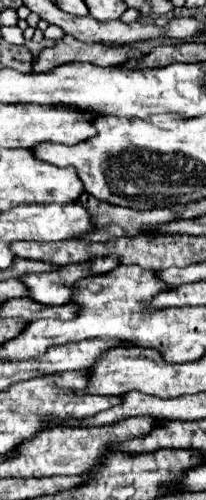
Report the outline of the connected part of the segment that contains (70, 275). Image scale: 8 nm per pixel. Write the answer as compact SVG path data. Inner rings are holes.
M90 263L64 265L52 273L32 273L24 275L22 283L28 285L30 297L46 305L68 305L72 301L72 283L78 283L82 277L92 275Z

